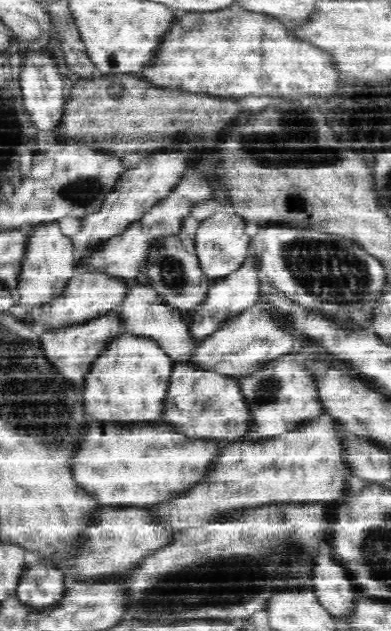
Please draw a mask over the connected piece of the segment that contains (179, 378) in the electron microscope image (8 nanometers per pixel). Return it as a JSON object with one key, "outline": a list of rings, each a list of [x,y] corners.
{"outline":[[[177,363],[173,369],[165,417],[163,421],[177,425],[181,432],[238,441],[245,438],[255,427],[255,414],[251,402],[241,389],[241,379],[199,366],[195,363]]]}

